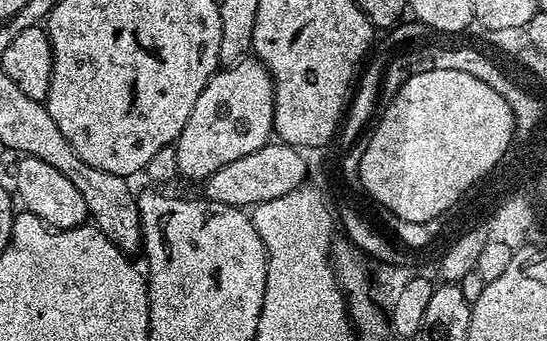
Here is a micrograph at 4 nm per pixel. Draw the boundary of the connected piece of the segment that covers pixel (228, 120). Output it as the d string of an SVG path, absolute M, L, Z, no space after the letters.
M250 56L230 66L222 66L210 77L204 92L200 92L196 105L192 108L192 116L188 116L188 124L184 124L174 146L179 175L183 179L191 178L195 184L201 184L208 176L212 176L212 172L220 172L224 164L232 164L232 160L240 160L240 156L248 156L248 152L259 150L271 141L273 134L274 82L266 67Z

